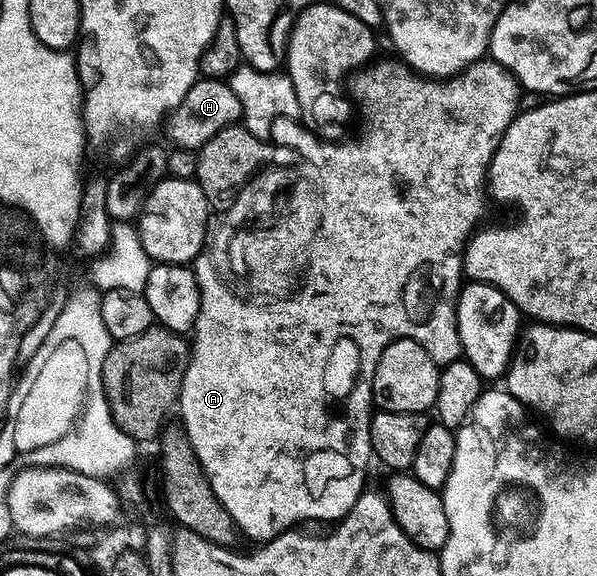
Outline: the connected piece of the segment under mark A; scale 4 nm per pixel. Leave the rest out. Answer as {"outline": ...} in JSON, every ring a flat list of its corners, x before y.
{"outline":[[490,58,470,64,464,72,458,72,450,78,421,76,411,71,406,64,392,60,384,64,372,63,354,73,354,99,359,99,372,116,371,129,356,144,326,144,318,140,309,129,302,128,298,119,277,118,277,122,273,122,270,143,275,146,280,144,288,153,296,148,304,151,311,156,311,160,315,160,315,164,319,164,319,172,323,172,329,197,327,220,323,220,323,238,291,240,291,244,287,244,287,240,255,240,255,208,235,208,228,203,219,221,216,224,214,221,208,227,203,249,193,261,193,271,199,283,199,317,195,319,193,339,190,341,191,357,185,370,177,412,183,415,181,427,187,432,189,442,207,475,209,486,213,486,213,494,217,494,221,506,229,510,240,533,246,539,248,536,251,540,259,540,255,542,266,542,294,529,298,520,338,522,364,492,367,467,373,464,369,438,369,422,373,411,371,383,385,346,395,340,412,340,421,345,429,358,433,358,433,362,440,366,451,364,463,356,461,338,455,331,455,305,464,279,462,251,480,223,478,220,483,196,485,200,487,167,491,164,499,139,517,115,515,103,519,100,521,85,506,68]]}

